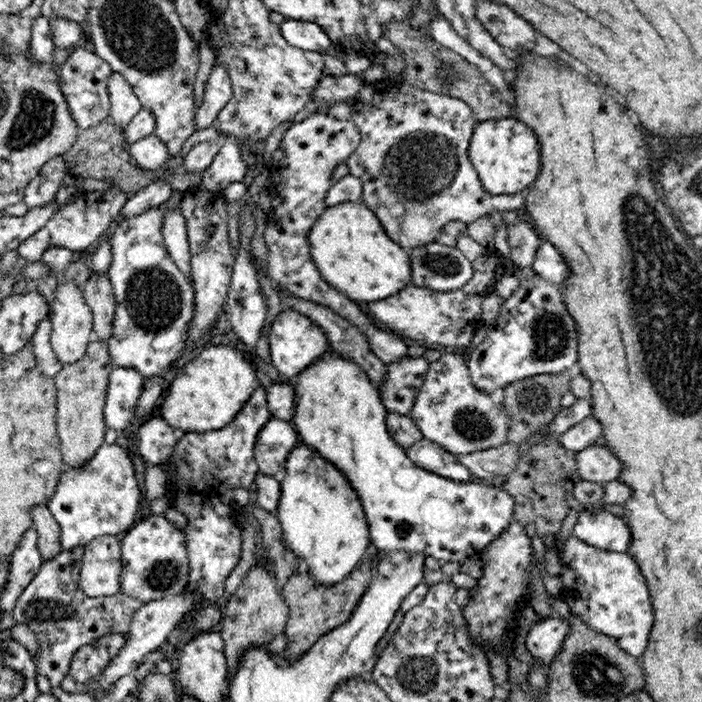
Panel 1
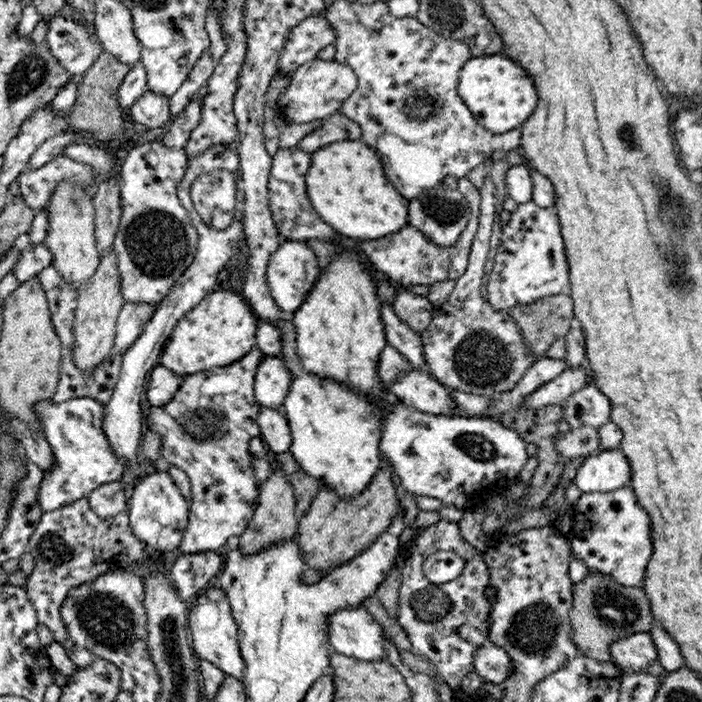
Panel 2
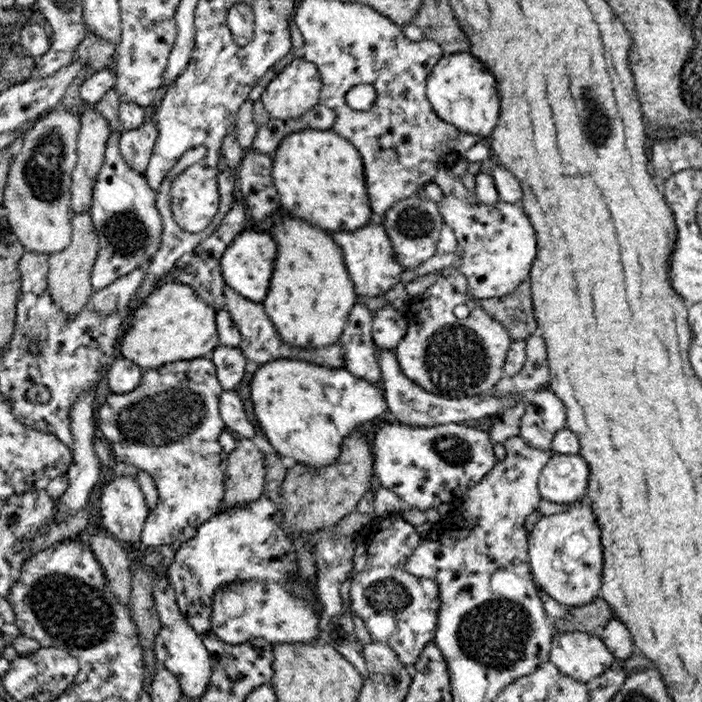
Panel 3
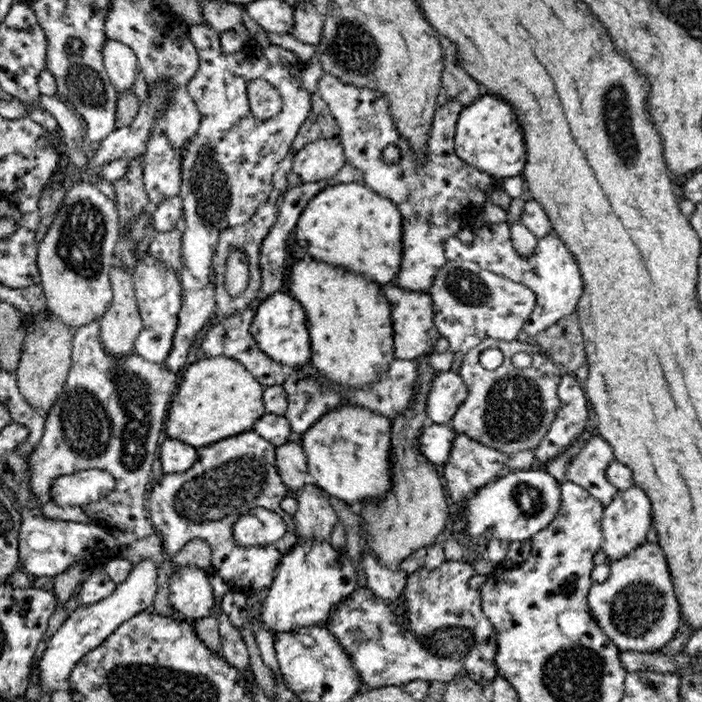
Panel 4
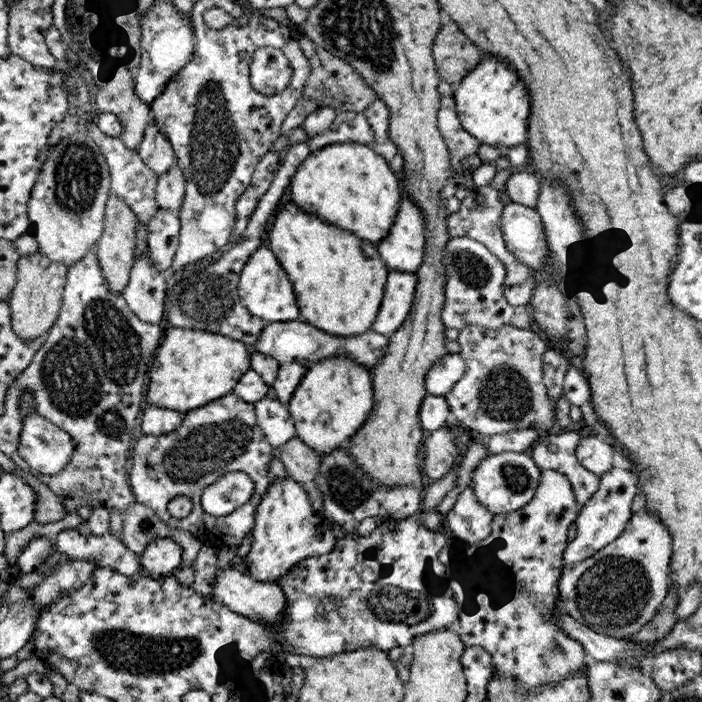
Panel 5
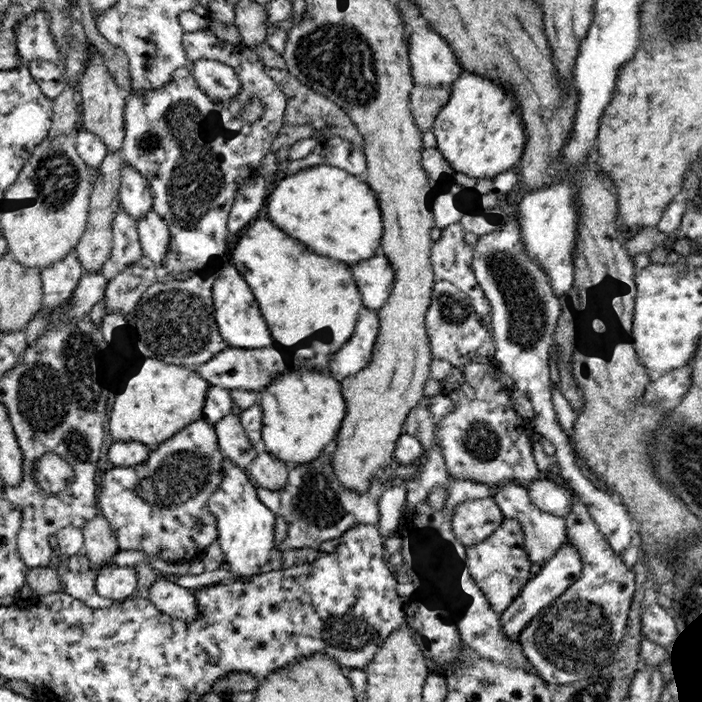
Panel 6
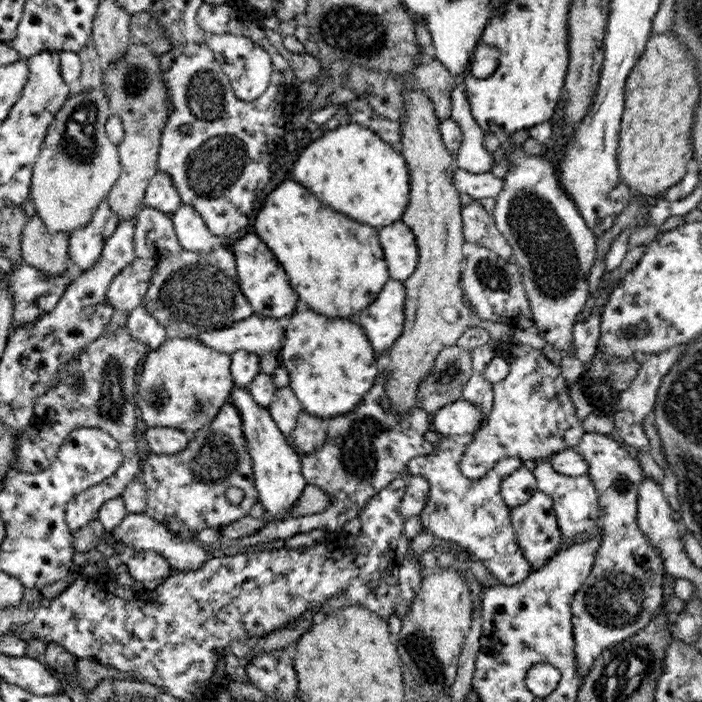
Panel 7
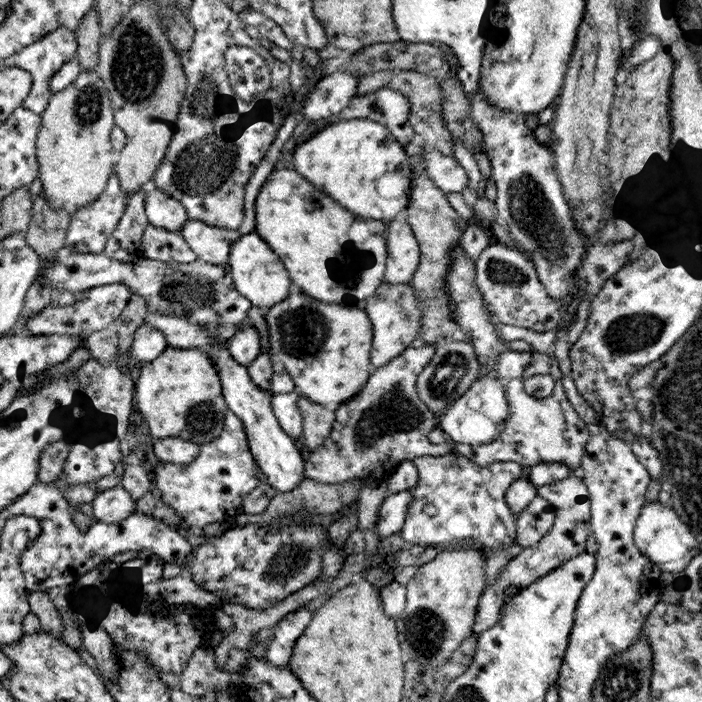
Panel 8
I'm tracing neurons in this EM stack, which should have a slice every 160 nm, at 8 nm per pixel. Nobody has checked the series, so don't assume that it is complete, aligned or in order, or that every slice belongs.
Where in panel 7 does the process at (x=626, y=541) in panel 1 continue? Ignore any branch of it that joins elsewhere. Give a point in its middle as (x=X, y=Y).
(x=531, y=624)

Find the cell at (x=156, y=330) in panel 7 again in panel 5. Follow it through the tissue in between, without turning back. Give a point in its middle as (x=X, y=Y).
(x=145, y=294)

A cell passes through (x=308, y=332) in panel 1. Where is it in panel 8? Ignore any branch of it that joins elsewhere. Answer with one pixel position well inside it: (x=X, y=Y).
(x=259, y=274)

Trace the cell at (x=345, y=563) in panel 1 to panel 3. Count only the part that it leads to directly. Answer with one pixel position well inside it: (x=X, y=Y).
(x=305, y=410)

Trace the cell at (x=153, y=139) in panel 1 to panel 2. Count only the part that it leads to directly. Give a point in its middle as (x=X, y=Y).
(x=151, y=110)

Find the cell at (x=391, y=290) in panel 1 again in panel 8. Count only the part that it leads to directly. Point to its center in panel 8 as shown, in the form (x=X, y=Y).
(x=358, y=163)

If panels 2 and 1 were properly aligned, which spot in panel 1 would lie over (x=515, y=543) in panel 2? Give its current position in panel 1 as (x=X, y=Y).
(x=508, y=606)

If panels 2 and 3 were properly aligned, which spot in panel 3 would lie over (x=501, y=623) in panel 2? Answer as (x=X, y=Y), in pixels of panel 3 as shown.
(x=456, y=624)

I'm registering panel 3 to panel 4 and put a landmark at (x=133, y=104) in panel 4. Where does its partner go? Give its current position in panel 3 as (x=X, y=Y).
(x=112, y=25)

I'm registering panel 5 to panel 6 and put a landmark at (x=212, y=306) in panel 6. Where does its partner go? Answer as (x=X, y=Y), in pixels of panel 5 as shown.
(x=240, y=279)

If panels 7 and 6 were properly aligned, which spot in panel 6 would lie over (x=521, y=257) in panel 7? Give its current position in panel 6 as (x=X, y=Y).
(x=494, y=294)

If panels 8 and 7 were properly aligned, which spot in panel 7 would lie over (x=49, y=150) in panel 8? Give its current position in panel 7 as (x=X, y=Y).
(x=49, y=150)

